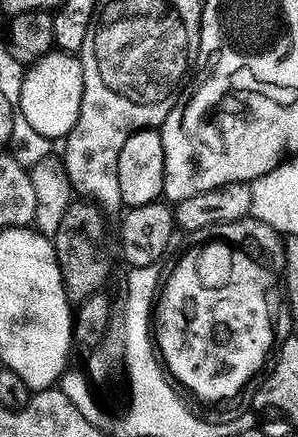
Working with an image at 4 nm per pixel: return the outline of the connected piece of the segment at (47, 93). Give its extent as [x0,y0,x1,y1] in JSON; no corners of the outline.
[19,51,87,139]

